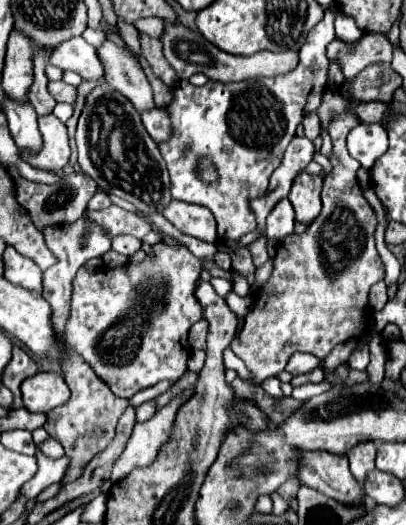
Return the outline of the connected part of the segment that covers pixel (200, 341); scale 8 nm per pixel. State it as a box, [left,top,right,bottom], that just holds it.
[188,319,208,350]

